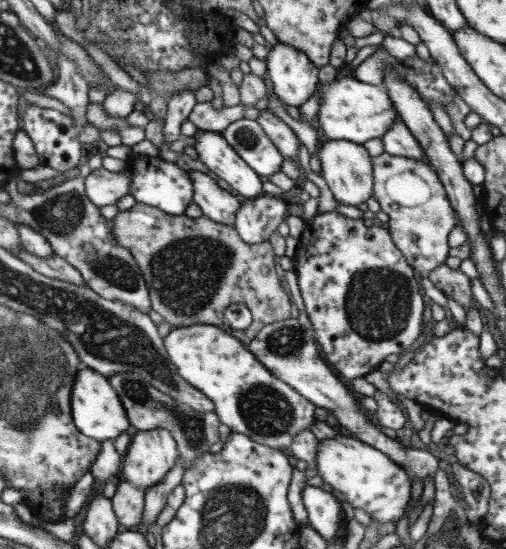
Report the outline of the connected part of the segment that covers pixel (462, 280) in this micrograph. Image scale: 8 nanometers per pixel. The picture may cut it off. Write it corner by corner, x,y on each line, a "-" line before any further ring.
443,263
425,276
445,297
456,301
462,310
467,312
469,309
475,308
471,290
469,290
469,278
458,269
450,269

